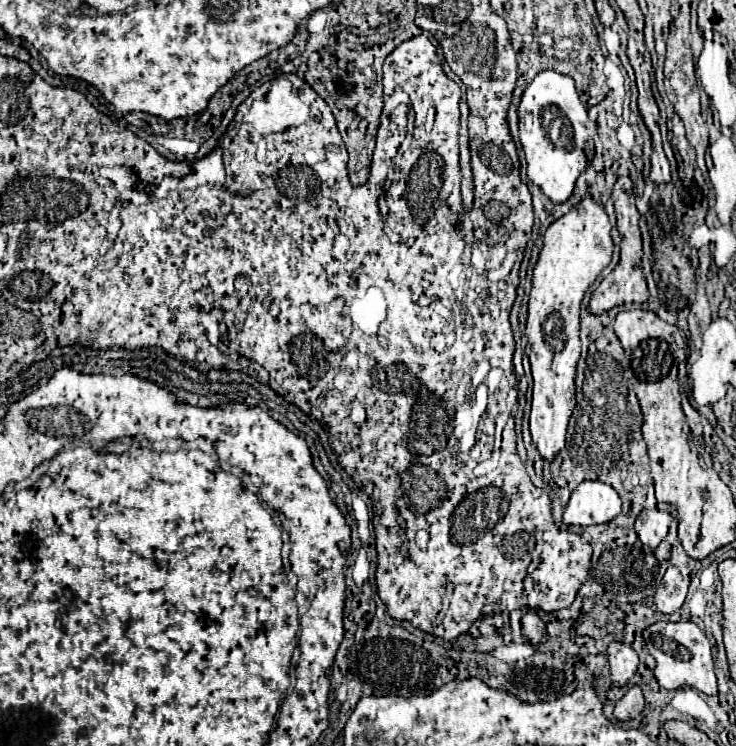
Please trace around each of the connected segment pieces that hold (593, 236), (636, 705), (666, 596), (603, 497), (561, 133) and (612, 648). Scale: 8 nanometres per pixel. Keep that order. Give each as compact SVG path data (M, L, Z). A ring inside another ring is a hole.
M591 196L583 198L571 212L555 220L543 238L543 248L533 272L533 288L527 314L527 356L533 370L531 436L543 460L551 462L563 448L569 418L575 410L575 368L581 356L579 306L613 254L609 218Z
M639 686L627 690L627 694L615 704L615 718L617 720L631 720L637 718L643 710L643 692Z
M669 566L655 592L657 610L663 614L677 612L683 606L685 596L687 596L687 584L685 584L681 572L675 566Z
M583 482L573 494L563 514L567 526L607 524L621 512L619 494L603 482Z
M553 70L537 74L519 104L519 138L527 158L529 180L539 186L553 204L563 204L571 198L579 174L589 166L587 146L593 136L595 130L579 100L573 78Z
M611 642L607 650L607 660L611 666L611 682L613 686L625 686L633 674L637 672L639 658L635 650L623 642Z

